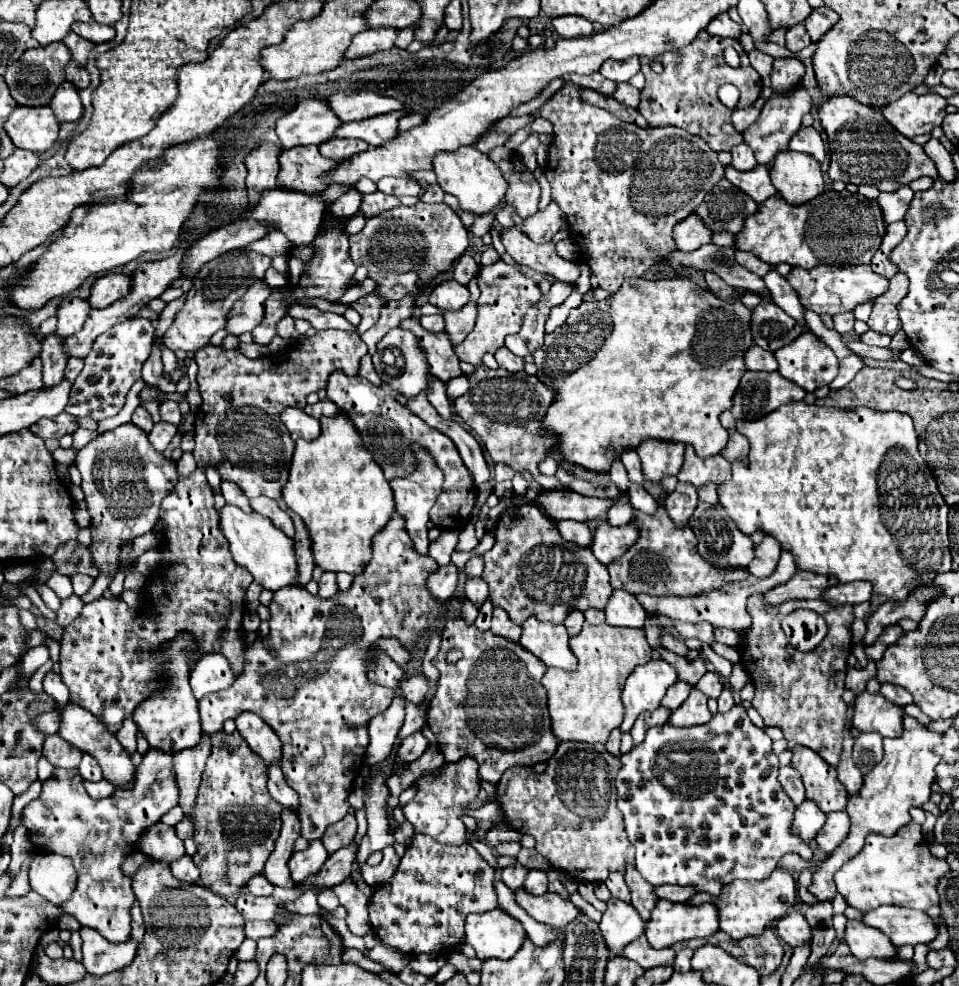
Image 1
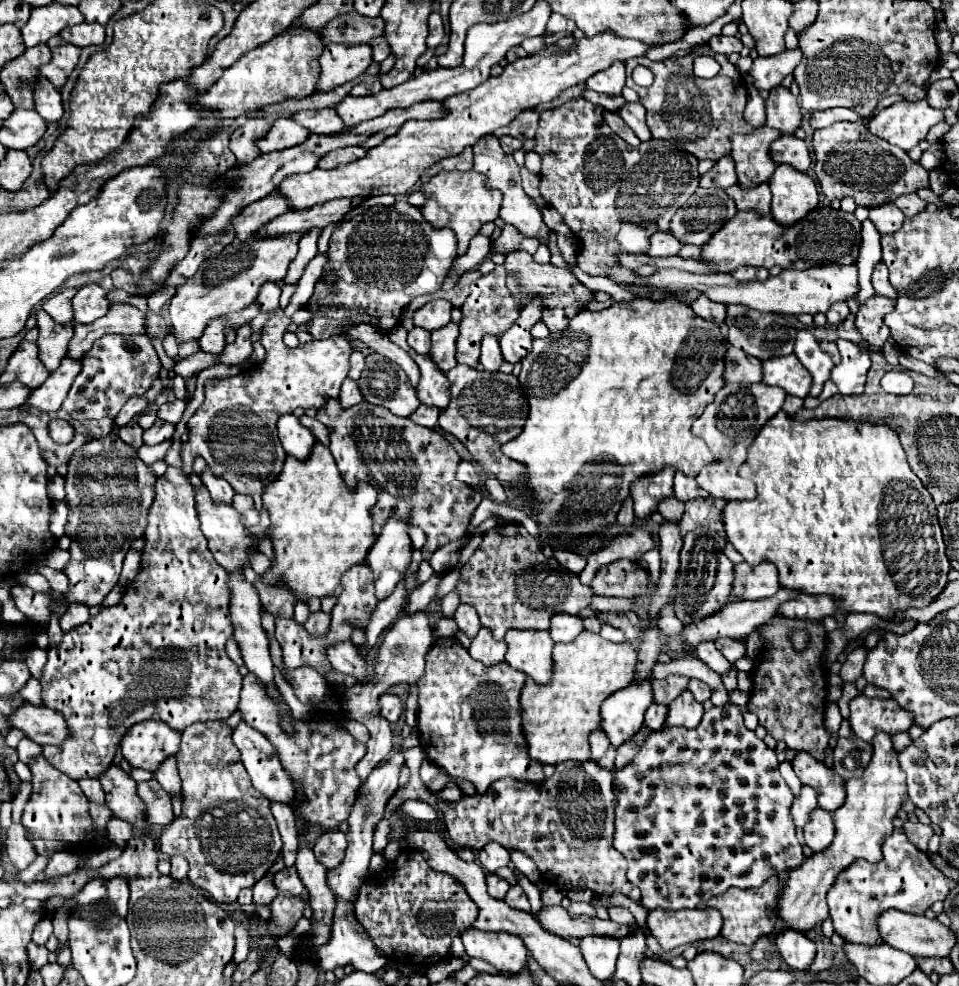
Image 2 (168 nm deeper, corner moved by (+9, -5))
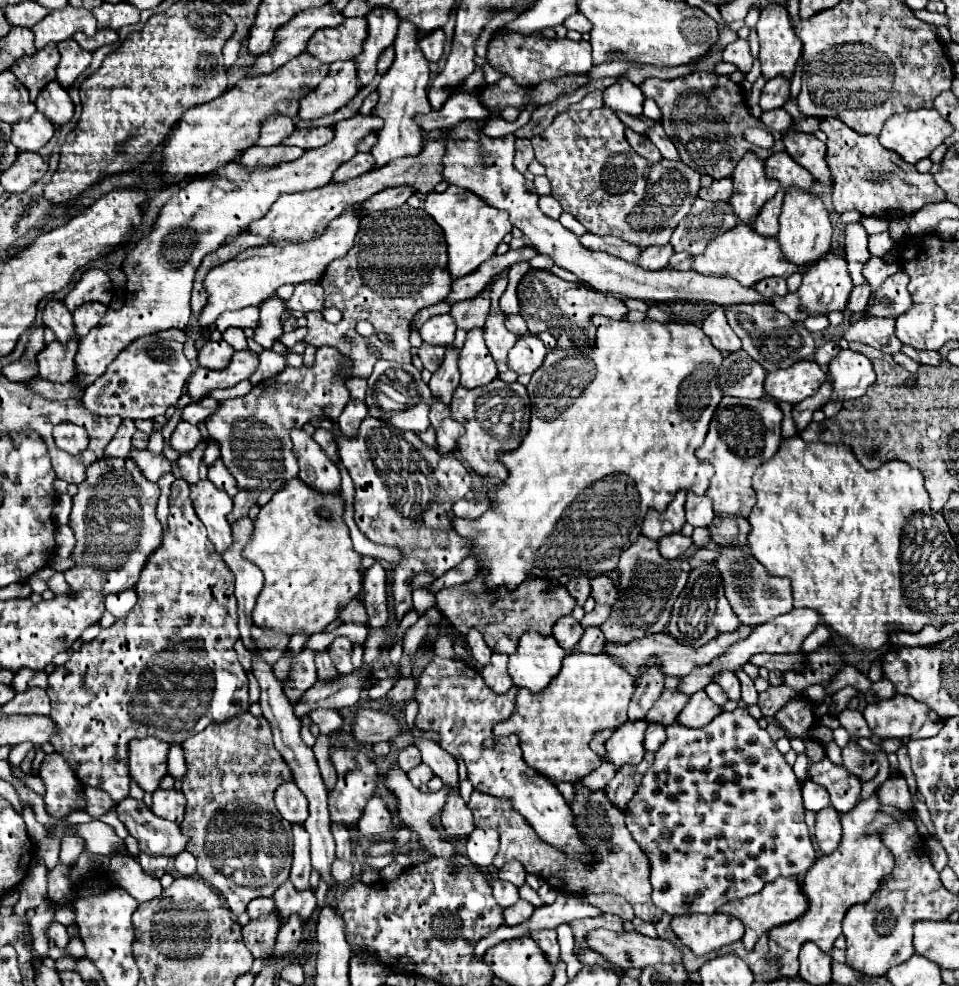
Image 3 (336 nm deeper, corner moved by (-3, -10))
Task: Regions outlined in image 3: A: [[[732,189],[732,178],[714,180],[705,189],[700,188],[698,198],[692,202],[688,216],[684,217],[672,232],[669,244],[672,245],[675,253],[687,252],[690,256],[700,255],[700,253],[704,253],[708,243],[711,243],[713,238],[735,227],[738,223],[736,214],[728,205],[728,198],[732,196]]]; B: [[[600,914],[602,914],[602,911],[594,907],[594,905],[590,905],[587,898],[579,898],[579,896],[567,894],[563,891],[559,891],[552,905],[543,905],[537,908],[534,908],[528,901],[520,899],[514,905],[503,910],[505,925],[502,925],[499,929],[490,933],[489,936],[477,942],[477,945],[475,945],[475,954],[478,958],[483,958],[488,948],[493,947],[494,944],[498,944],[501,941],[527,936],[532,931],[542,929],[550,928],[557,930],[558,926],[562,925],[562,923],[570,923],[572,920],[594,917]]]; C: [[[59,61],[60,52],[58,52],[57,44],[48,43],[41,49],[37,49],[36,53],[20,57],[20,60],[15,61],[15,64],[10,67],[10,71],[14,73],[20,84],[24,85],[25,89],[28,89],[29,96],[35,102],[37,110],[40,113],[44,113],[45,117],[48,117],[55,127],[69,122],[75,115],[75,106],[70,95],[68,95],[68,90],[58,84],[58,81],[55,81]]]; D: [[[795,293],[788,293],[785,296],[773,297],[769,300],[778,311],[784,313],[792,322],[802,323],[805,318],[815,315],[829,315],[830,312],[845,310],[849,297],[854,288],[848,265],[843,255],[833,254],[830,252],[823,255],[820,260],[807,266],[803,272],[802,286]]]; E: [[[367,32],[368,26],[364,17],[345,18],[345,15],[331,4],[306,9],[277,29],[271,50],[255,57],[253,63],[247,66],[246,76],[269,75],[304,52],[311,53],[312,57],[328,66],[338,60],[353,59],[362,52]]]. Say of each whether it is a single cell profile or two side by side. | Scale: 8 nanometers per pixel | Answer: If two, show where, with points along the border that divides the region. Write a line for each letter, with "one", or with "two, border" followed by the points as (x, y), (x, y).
A: two, border (698, 198), (715, 202), (727, 202)
B: two, border (535, 908), (520, 924), (513, 926), (505, 925)
C: two, border (54, 81), (49, 81), (39, 91), (35, 101)
D: one
E: two, border (345, 18), (337, 24), (317, 30), (307, 41), (305, 45), (306, 51)

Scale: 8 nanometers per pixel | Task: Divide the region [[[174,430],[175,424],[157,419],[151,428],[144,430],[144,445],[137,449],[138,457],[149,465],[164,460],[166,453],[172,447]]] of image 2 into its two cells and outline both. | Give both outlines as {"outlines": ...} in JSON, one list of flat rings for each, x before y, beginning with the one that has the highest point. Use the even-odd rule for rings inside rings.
{"outlines":[[[157,419,151,428,144,430,143,441,146,446,155,446,166,440,171,440,174,434,175,424]],[[166,440,160,442,155,446,142,445,141,448,137,449,138,457,144,461,145,464,154,464,159,460,164,460,166,453,172,447,173,440]]]}

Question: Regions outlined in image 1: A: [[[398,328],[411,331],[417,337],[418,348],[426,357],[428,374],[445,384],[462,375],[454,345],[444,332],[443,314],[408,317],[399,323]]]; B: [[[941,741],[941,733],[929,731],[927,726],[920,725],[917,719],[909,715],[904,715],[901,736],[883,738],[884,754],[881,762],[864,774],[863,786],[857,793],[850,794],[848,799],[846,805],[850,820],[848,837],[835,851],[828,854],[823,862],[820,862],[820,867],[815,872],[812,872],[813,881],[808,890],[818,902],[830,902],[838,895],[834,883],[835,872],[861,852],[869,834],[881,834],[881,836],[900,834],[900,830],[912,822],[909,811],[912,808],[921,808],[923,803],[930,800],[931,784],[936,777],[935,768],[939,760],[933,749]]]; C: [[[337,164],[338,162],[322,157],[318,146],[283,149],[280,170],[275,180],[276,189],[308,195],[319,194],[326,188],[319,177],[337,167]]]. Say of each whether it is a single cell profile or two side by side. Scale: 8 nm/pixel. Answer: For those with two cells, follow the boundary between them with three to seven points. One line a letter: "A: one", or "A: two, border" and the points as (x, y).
A: two, border (419, 318), (419, 323), (431, 333), (443, 332)
B: one
C: one

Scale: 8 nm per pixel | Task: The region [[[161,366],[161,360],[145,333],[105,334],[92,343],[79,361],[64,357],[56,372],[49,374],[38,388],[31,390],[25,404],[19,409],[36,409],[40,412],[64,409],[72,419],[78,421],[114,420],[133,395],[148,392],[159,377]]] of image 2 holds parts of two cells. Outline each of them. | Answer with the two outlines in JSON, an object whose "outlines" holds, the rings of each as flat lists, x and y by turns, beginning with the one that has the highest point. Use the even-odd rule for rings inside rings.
{"outlines":[[[110,333,92,343,80,359,81,369,61,409,78,421,116,419,133,395,145,395,159,377,161,360,150,339,142,334]],[[64,357,56,372,48,375,38,388,31,390,25,404,19,407,21,411,36,409,40,412,56,412,61,409,68,391,81,369,81,361]]]}

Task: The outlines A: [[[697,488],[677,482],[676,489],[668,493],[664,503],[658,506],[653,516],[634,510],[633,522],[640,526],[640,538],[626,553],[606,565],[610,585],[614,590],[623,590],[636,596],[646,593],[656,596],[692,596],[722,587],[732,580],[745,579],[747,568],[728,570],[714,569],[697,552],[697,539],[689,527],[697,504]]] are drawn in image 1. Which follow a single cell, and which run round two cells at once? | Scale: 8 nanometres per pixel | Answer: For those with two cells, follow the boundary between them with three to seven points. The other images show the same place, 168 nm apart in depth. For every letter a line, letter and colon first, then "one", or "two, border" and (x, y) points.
A: two, border (663, 503), (665, 512), (675, 525), (679, 528), (687, 526)

